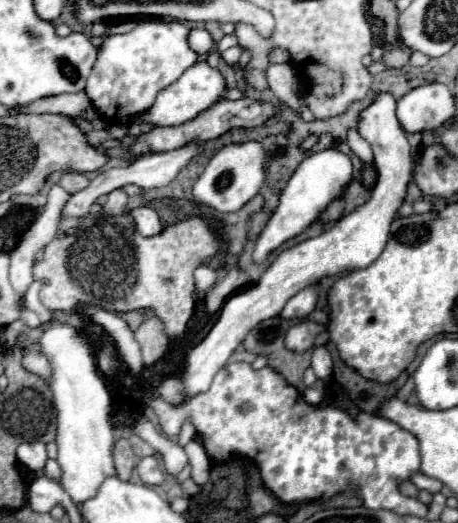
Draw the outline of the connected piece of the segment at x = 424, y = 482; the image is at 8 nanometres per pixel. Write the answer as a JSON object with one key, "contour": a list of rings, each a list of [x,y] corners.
{"contour":[[[413,474],[411,476],[411,482],[417,486],[417,488],[421,488],[421,490],[427,490],[427,492],[431,492],[431,494],[435,494],[435,492],[439,492],[441,490],[441,482],[439,480],[435,480],[435,478],[429,478],[429,476],[425,476],[425,474]]]}

